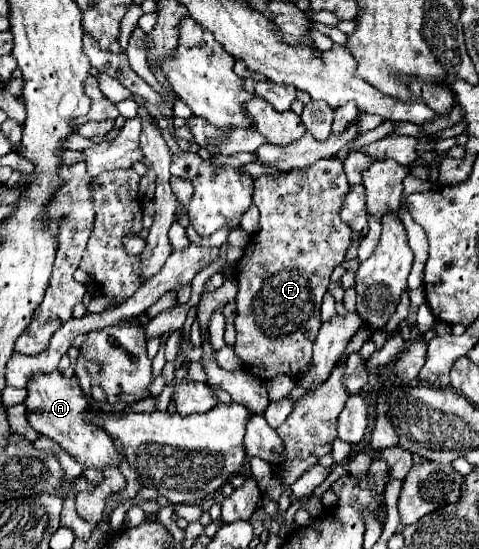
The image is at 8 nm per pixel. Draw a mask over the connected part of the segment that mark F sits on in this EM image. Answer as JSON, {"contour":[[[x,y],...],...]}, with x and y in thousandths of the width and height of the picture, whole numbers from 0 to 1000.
{"contour":[[[706,288],[664,291],[660,299],[651,299],[643,306],[614,306],[605,313],[585,313],[580,321],[551,317],[551,321],[543,321],[543,324],[530,328],[530,372],[543,383],[543,423],[522,434],[518,452],[514,452],[505,474],[493,485],[497,536],[493,536],[493,583],[489,583],[489,594],[493,594],[493,627],[489,627],[489,638],[493,638],[493,648],[505,656],[509,674],[518,674],[522,681],[530,681],[547,696],[555,696],[555,692],[564,692],[572,685],[585,685],[585,681],[597,681],[597,685],[605,685],[614,692],[626,692],[626,689],[643,685],[643,678],[647,678],[647,667],[651,667],[651,627],[656,627],[660,605],[664,605],[664,597],[672,590],[668,587],[672,539],[681,536],[681,525],[685,525],[689,499],[693,499],[697,485],[706,485],[718,474],[722,455],[735,444],[735,415],[710,397],[710,383],[718,375],[718,361],[727,353],[727,342],[731,342],[731,335],[722,328],[722,317],[718,317],[718,306],[714,306],[714,291],[706,291]]]}

